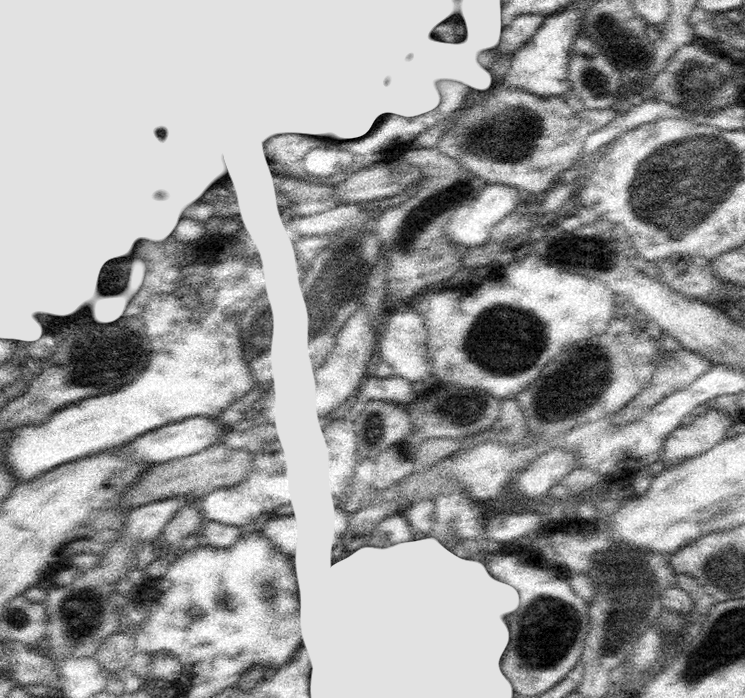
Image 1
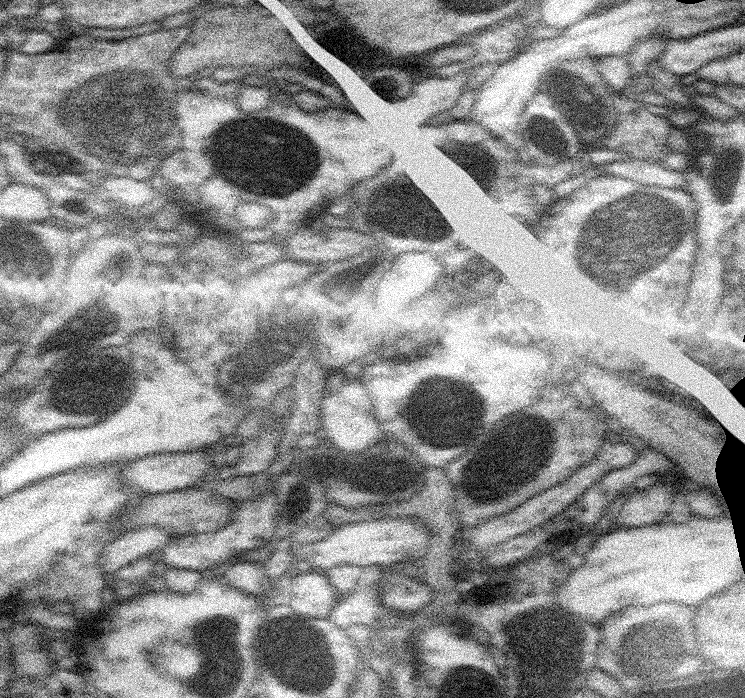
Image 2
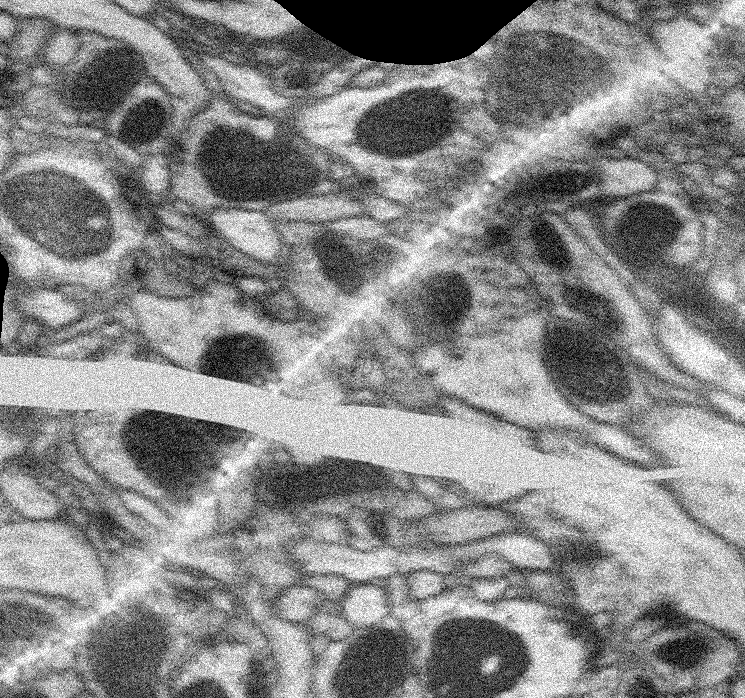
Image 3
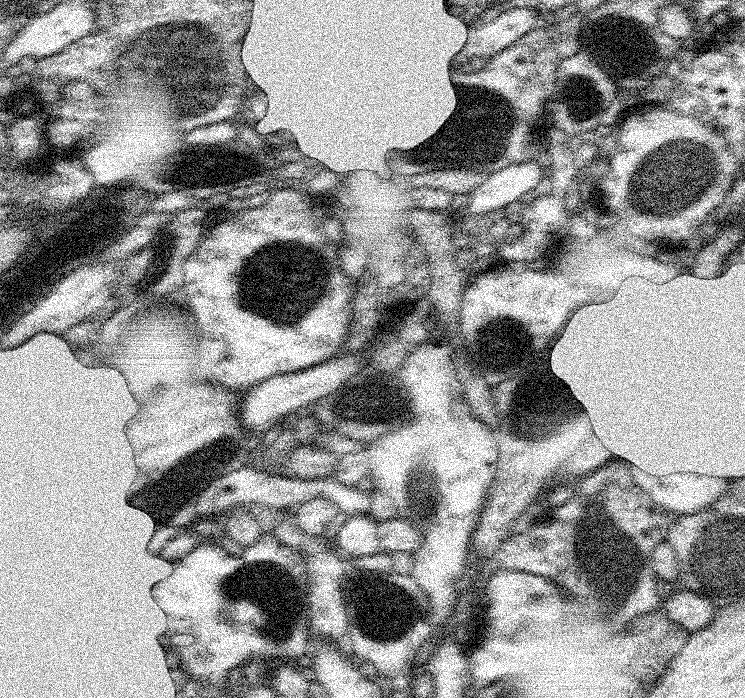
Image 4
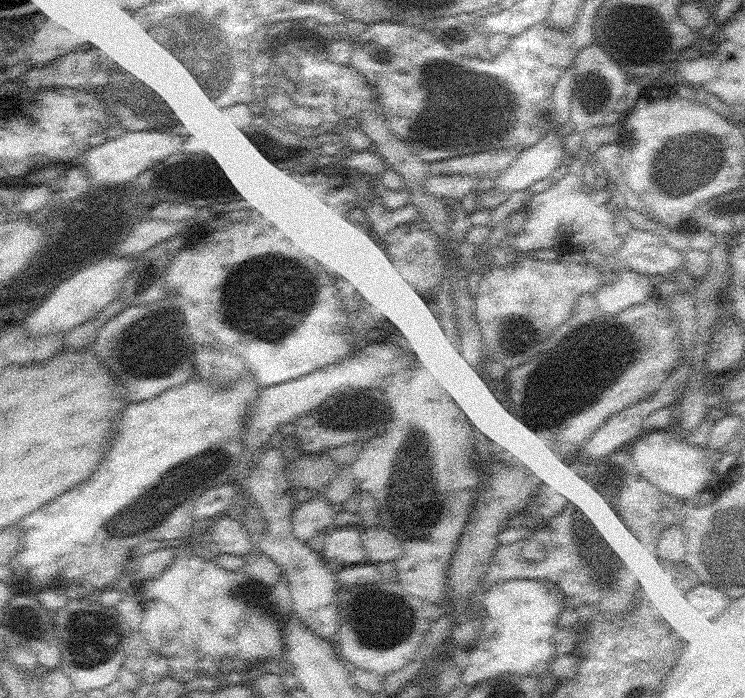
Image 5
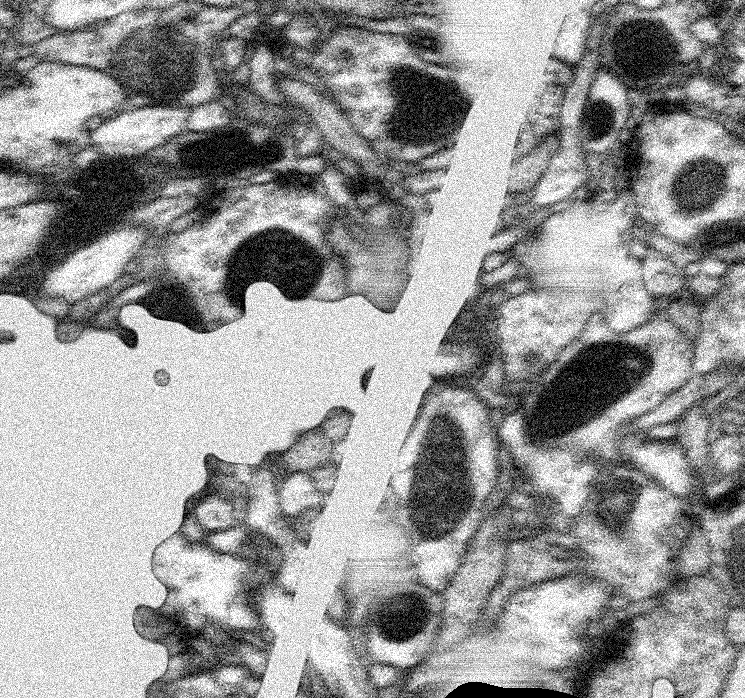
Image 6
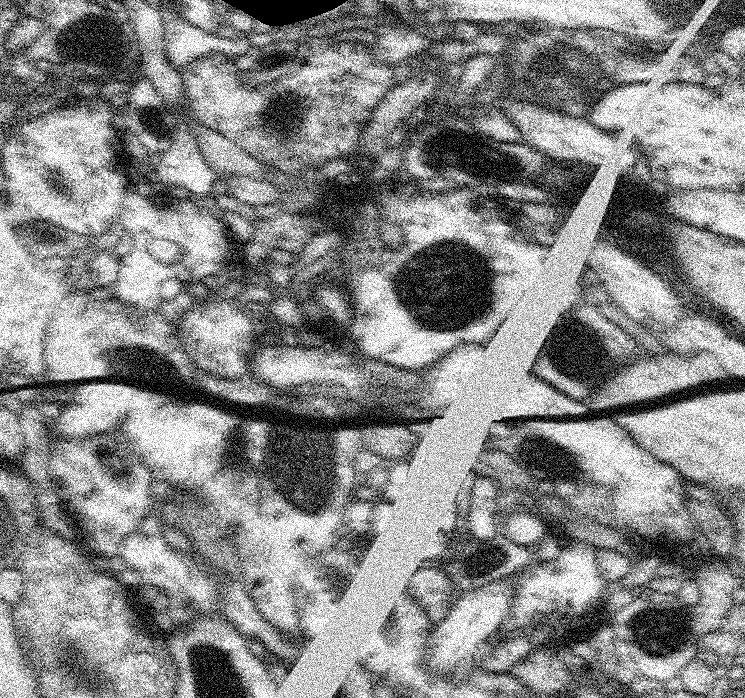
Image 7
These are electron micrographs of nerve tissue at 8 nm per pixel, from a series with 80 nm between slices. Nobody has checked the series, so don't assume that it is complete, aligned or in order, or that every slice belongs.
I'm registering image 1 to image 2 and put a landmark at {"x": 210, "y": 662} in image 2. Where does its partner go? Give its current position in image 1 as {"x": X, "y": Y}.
{"x": 261, "y": 614}

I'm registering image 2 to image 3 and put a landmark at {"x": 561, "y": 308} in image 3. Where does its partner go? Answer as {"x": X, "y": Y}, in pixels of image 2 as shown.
{"x": 122, "y": 333}

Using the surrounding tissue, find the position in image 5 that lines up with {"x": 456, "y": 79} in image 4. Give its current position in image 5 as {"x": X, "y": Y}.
{"x": 470, "y": 65}

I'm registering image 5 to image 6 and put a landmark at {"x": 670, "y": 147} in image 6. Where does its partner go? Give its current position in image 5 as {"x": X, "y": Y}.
{"x": 663, "y": 127}

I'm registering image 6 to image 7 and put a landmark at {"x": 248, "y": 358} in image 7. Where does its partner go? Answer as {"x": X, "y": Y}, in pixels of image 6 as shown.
{"x": 503, "y": 351}

